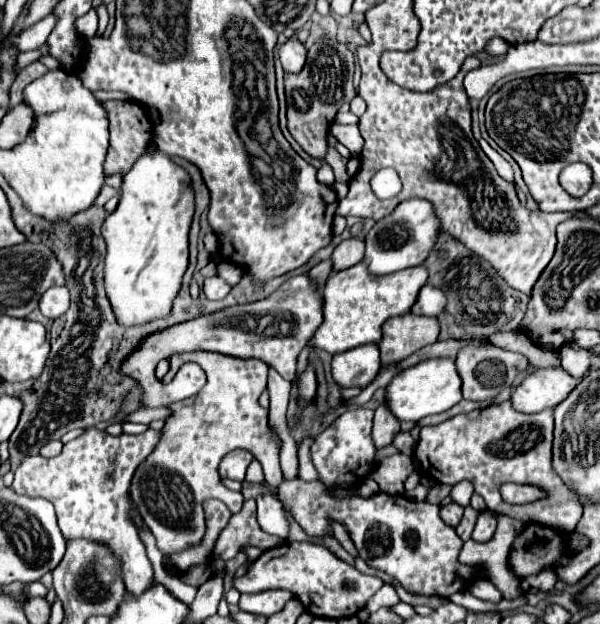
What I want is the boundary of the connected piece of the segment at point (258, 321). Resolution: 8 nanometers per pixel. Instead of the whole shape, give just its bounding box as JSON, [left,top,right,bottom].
[119,276,323,408]

